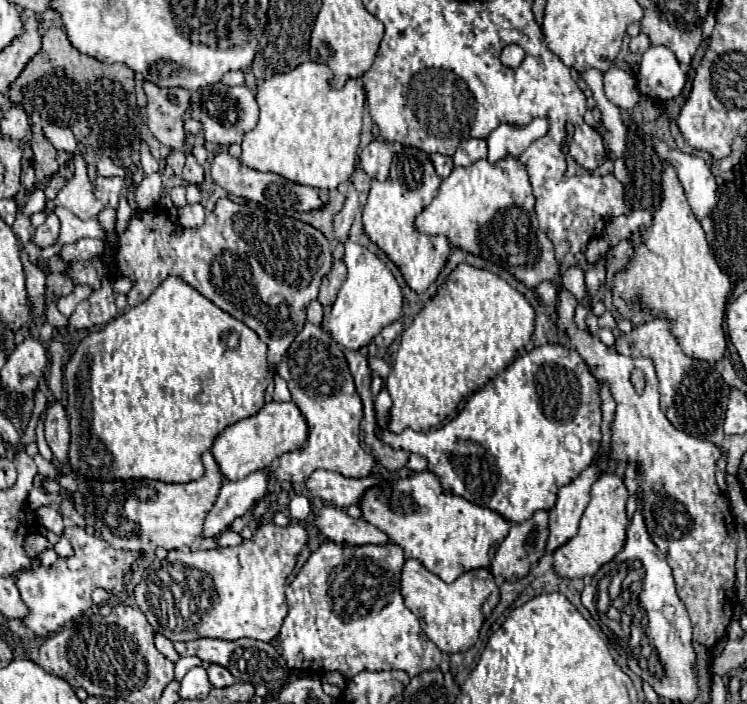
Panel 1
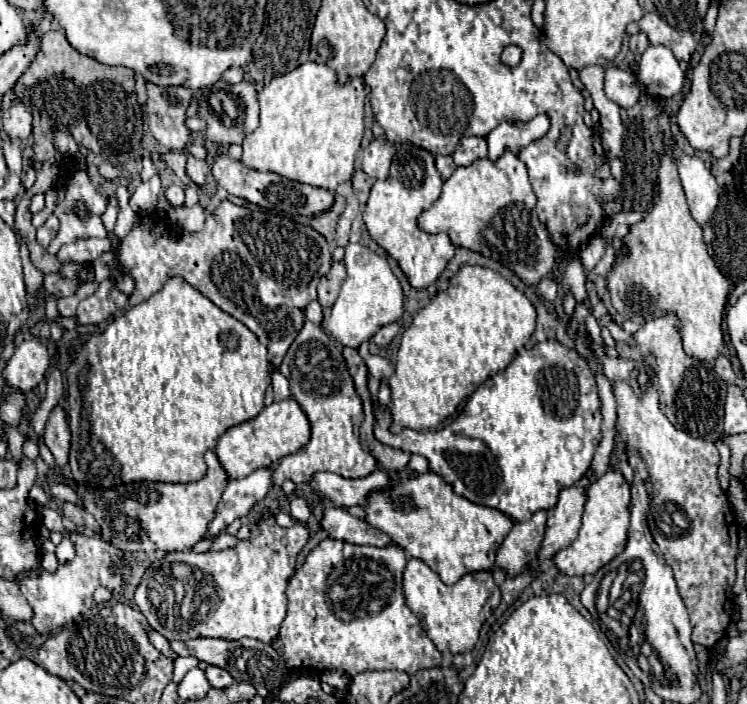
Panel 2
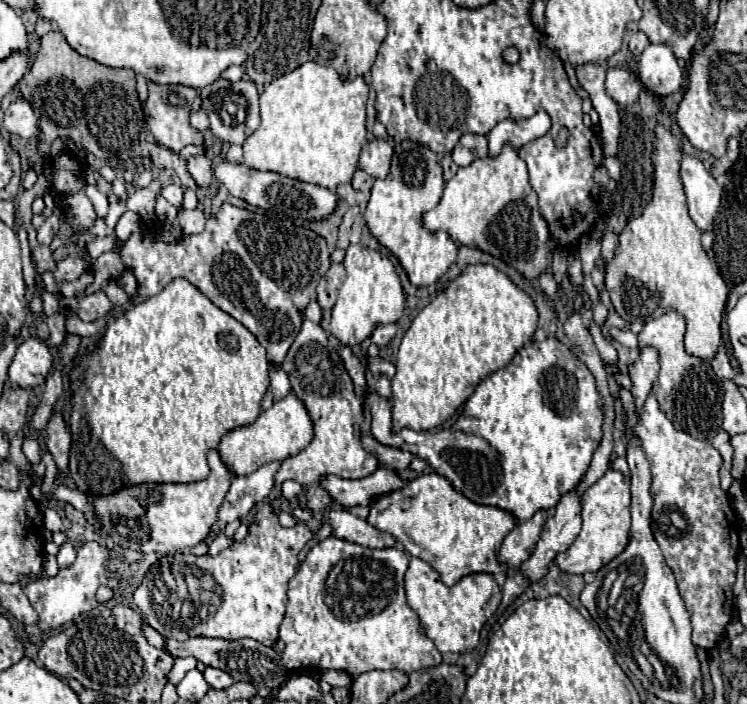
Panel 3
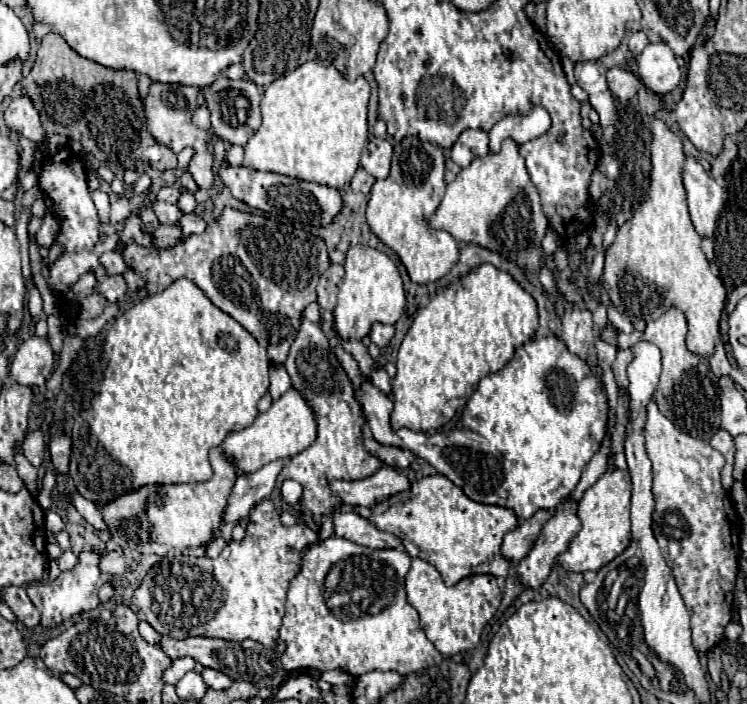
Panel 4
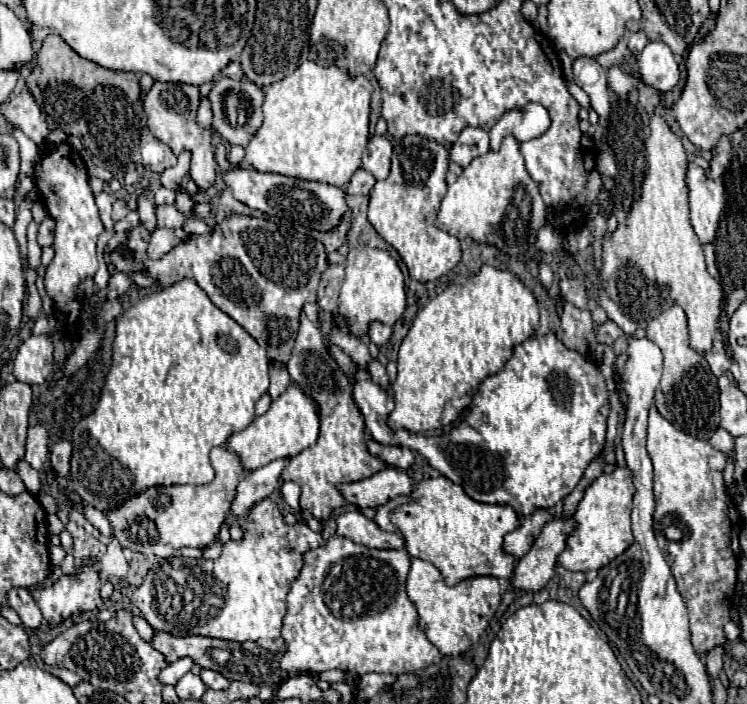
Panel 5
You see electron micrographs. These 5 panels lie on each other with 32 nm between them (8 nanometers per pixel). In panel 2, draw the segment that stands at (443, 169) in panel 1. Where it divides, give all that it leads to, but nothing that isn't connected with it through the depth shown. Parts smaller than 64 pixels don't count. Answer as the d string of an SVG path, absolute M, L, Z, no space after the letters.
M436 156L436 164L438 164L438 168L440 168L440 174L442 174L442 178L444 180L448 180L452 174L454 174L454 170L456 170L456 164L454 164L454 160L450 158L450 156Z

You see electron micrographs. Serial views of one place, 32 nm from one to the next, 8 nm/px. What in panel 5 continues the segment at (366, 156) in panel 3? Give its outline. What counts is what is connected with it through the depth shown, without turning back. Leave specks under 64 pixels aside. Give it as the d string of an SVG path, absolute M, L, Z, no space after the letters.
M372 136L362 154L362 168L370 172L376 180L384 180L390 174L390 156L392 156L390 140L386 136Z

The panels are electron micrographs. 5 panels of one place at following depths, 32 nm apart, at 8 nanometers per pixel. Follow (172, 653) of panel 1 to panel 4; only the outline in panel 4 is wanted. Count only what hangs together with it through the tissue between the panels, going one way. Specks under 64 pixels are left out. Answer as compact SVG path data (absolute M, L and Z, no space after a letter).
M140 620L138 622L138 630L140 630L140 636L148 642L148 644L156 644L160 640L160 634L146 622L146 620Z

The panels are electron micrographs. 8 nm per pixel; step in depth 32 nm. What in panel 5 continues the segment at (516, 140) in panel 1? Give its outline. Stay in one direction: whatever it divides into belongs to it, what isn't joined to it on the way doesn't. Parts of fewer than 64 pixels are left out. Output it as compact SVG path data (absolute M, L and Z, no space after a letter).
M530 102L524 108L508 110L490 130L490 148L500 148L502 140L512 134L518 142L526 142L530 138L540 136L550 126L550 116L542 104Z

